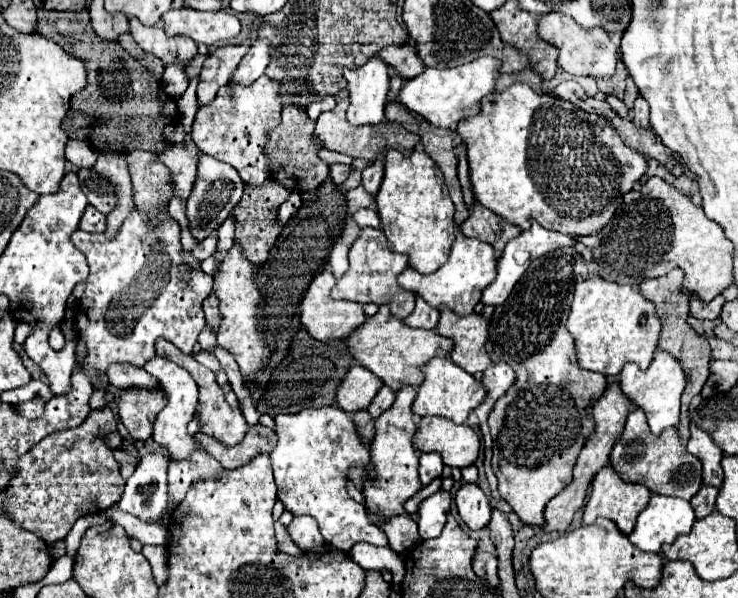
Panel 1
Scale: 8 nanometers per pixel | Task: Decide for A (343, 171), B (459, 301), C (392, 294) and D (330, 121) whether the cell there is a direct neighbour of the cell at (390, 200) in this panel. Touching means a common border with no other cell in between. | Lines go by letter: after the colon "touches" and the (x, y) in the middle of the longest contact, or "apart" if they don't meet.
A: apart
B: touches (439, 266)
C: touches (393, 250)
D: touches (388, 150)

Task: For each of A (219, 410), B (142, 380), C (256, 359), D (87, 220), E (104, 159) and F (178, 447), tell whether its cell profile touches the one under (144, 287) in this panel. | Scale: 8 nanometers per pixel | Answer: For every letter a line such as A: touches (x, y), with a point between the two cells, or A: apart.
A: touches (172, 344)
B: touches (122, 363)
C: touches (212, 284)
D: touches (90, 231)
E: touches (119, 226)
F: touches (149, 360)

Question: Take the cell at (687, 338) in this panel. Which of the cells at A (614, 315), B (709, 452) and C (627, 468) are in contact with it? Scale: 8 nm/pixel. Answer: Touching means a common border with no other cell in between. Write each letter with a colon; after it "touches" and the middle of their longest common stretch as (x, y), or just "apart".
A: touches (656, 312)
B: touches (689, 432)
C: touches (679, 435)

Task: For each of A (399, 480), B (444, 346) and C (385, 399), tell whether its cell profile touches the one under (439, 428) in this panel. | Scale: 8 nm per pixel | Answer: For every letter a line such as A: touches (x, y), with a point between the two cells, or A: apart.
A: touches (415, 436)
B: apart
C: apart

